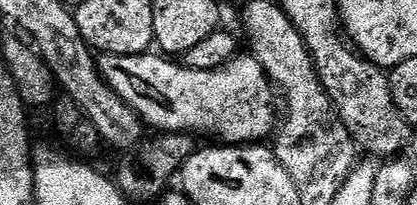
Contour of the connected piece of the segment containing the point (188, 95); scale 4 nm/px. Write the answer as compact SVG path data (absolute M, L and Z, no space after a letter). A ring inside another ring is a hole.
M147 52L145 54L137 54L136 56L116 56L115 54L104 54L97 59L98 71L101 72L103 80L110 85L112 90L116 92L116 96L120 96L133 110L138 113L138 117L142 119L147 127L155 126L155 131L165 132L167 134L192 134L201 136L201 134L215 134L215 139L221 140L226 144L258 144L263 140L269 139L276 130L276 114L274 118L274 98L276 102L276 90L270 81L270 77L262 65L255 60L254 55L249 52L239 53L228 64L224 64L215 70L187 70L185 65L176 63L169 57L163 56L158 52Z

